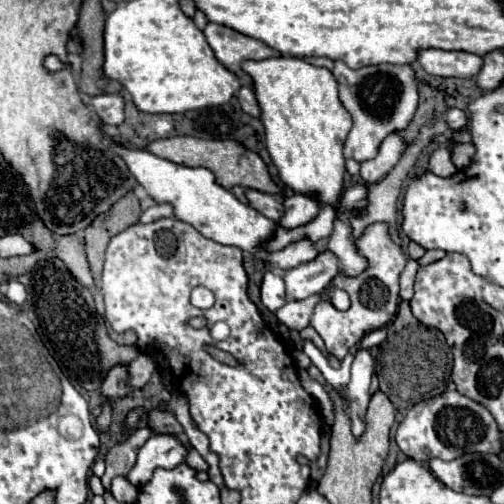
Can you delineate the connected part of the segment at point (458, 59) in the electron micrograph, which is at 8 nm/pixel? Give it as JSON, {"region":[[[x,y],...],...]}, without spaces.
{"region":[[[425,49],[419,51],[419,63],[429,75],[473,79],[481,71],[481,57],[465,51]]]}

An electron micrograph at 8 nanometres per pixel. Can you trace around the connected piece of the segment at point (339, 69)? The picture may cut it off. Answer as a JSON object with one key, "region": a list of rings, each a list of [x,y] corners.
{"region":[[[335,61],[333,75],[339,83],[339,99],[353,117],[353,127],[343,145],[343,155],[345,159],[355,159],[359,163],[373,159],[381,141],[389,133],[405,129],[417,109],[419,95],[413,69],[411,65],[369,65],[351,69],[343,61]]]}

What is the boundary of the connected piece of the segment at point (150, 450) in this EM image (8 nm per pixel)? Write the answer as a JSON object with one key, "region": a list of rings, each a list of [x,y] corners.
{"region":[[[155,435],[139,449],[137,463],[129,471],[127,479],[133,485],[145,485],[157,467],[173,469],[185,461],[187,453],[187,445],[183,445],[177,435]]]}

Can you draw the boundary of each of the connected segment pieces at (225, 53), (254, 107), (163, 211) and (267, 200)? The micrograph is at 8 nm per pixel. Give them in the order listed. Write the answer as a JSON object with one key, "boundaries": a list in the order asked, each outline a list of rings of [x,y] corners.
{"boundaries":[[[[207,23],[203,29],[207,43],[211,45],[215,57],[229,69],[235,71],[245,83],[251,83],[249,75],[241,71],[241,61],[245,59],[267,59],[273,55],[279,55],[271,47],[267,47],[263,41],[257,41],[253,37],[245,37],[243,33],[237,33],[235,29],[229,29],[225,25]]],[[[243,85],[241,89],[239,89],[239,93],[237,93],[237,99],[239,99],[239,105],[241,105],[241,109],[245,111],[245,113],[249,113],[251,117],[261,117],[261,109],[259,109],[259,103],[257,103],[257,99],[255,99],[255,93],[253,93],[253,89],[249,87],[249,85]]],[[[153,205],[153,207],[149,207],[147,211],[141,213],[139,221],[141,221],[141,223],[151,223],[151,221],[157,221],[157,219],[161,219],[161,217],[173,217],[171,205]]],[[[247,189],[247,199],[251,203],[251,207],[255,207],[261,215],[265,215],[267,219],[279,221],[283,217],[283,203],[281,199],[277,199],[275,195],[269,193],[261,193],[257,189]]]]}

